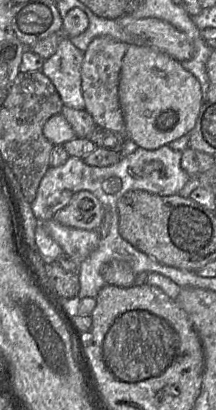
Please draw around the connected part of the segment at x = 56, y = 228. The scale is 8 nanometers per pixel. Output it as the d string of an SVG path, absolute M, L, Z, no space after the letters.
M54 219L40 222L47 234L73 260L81 263L99 245L99 234L96 230L77 229L64 226Z

